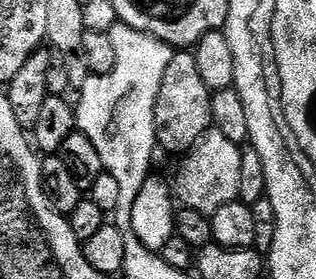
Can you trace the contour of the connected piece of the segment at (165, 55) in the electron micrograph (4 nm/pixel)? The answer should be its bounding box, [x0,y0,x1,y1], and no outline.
[75,24,174,232]

